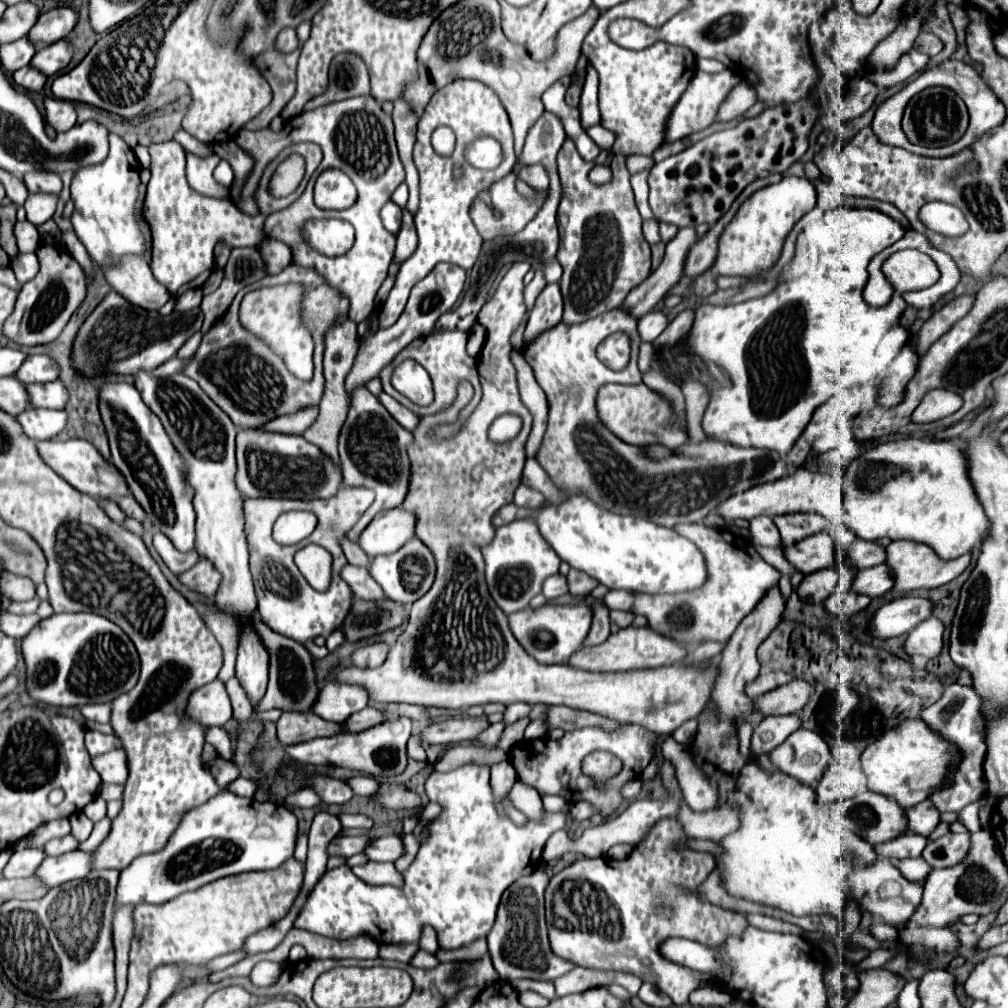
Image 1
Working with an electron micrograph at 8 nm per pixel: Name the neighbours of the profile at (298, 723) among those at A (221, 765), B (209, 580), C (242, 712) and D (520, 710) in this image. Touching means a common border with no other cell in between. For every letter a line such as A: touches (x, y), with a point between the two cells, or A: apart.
A: apart
B: apart
C: apart
D: apart

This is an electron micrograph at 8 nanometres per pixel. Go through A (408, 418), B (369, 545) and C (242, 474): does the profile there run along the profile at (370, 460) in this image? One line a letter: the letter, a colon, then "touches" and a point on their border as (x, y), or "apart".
A: touches (393, 416)
B: touches (374, 516)
C: touches (342, 474)

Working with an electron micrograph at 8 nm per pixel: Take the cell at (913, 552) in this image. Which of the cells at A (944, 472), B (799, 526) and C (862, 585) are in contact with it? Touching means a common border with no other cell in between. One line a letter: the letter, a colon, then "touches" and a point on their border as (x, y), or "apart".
A: touches (931, 549)
B: apart
C: touches (892, 576)

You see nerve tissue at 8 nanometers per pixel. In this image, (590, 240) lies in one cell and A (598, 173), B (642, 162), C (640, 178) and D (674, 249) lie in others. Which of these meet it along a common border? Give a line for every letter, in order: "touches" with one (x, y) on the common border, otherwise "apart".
A: touches (604, 182)
B: touches (626, 167)
C: touches (634, 198)
D: touches (633, 287)

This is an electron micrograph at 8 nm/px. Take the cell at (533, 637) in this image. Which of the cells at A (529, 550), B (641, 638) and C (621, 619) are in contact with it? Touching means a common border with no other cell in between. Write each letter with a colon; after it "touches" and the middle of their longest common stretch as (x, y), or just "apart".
A: touches (517, 611)
B: touches (573, 652)
C: apart

